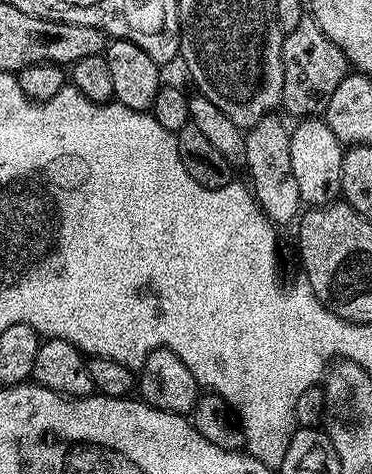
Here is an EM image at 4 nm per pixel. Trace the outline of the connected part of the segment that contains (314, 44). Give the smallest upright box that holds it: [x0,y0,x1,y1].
[281,16,351,120]

